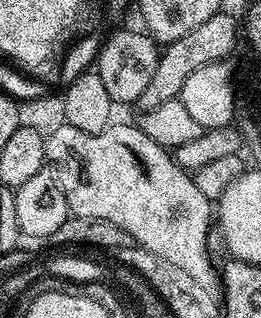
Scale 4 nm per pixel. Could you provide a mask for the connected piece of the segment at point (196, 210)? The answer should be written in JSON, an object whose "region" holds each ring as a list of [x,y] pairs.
{"region":[[[114,122],[100,134],[88,134],[66,123],[46,137],[46,159],[58,176],[64,198],[74,216],[112,222],[120,226],[120,230],[128,230],[137,247],[172,262],[172,266],[184,270],[184,274],[198,284],[213,286],[219,283],[216,264],[214,268],[210,261],[211,200],[200,194],[193,175],[180,167],[167,149],[152,142],[152,138],[148,138],[148,134],[144,134],[133,123]]]}

